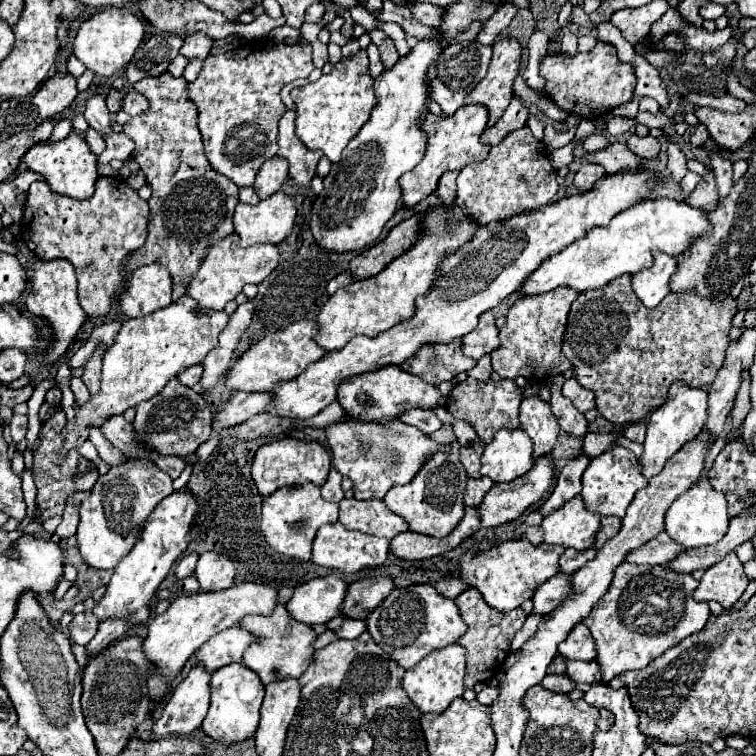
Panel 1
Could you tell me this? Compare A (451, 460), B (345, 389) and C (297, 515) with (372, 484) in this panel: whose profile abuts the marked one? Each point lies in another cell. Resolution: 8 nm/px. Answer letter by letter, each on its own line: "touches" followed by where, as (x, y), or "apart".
A: touches (418, 470)
B: touches (374, 420)
C: apart

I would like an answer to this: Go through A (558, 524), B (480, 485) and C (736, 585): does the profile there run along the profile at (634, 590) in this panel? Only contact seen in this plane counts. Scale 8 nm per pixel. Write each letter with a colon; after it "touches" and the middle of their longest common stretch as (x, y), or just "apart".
A: apart
B: apart
C: touches (697, 599)

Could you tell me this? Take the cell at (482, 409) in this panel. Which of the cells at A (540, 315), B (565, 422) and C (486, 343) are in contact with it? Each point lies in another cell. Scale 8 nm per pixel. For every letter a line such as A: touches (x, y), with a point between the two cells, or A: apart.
A: touches (508, 378)
B: apart
C: apart

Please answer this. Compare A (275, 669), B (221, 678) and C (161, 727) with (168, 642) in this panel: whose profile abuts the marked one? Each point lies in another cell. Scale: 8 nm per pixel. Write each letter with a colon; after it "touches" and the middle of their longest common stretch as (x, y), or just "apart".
A: touches (257, 614)
B: apart
C: touches (167, 696)

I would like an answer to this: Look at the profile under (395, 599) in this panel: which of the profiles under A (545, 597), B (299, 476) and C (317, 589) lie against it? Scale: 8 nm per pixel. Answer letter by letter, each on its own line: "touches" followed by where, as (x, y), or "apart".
A: apart
B: apart
C: apart

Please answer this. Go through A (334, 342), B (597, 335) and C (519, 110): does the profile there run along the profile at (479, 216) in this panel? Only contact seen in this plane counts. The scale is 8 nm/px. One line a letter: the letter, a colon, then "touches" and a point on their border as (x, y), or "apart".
A: touches (467, 215)
B: apart
C: touches (508, 134)

